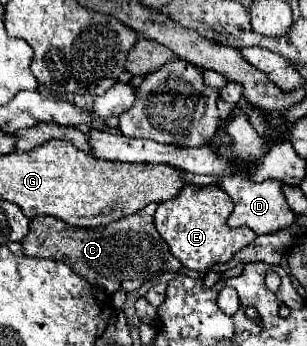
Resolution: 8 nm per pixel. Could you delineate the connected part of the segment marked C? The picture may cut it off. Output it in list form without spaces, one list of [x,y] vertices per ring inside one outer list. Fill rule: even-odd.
[[[148,204],[134,216],[124,216],[104,228],[78,228],[54,216],[36,216],[30,220],[28,236],[22,240],[26,256],[64,262],[92,286],[106,292],[134,292],[144,280],[160,276],[160,234],[154,226],[156,204]]]

